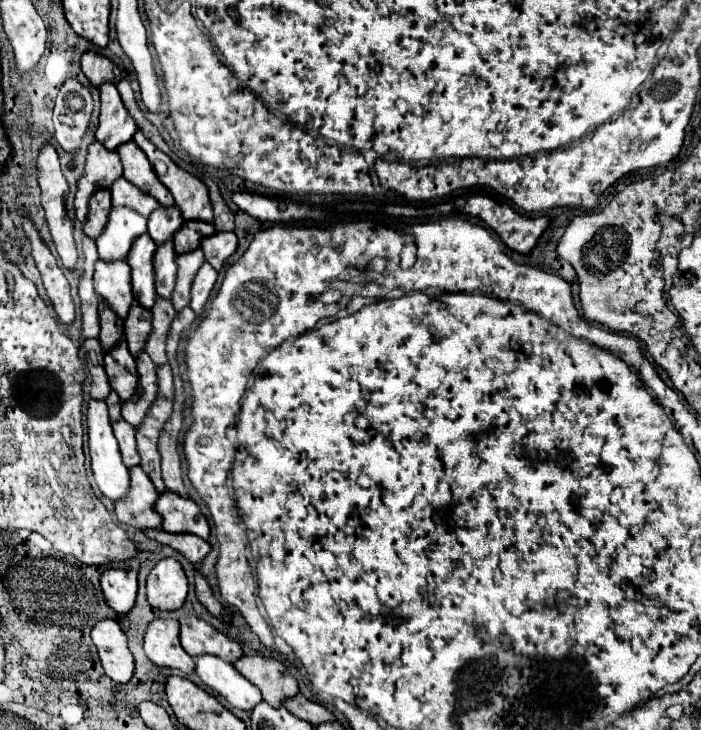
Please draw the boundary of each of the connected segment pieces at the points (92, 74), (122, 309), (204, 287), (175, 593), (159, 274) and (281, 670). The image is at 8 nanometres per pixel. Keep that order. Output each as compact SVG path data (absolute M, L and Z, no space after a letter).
M87 51L81 57L81 69L83 69L85 77L91 81L91 85L95 85L95 87L101 87L103 83L117 85L123 79L121 69L111 59L107 59L95 51Z
M101 259L97 261L97 265L95 265L95 291L97 291L97 295L121 317L121 319L127 319L127 315L129 315L129 309L131 309L131 305L133 305L133 301L135 301L135 297L133 297L133 287L131 287L131 269L129 269L129 265L127 265L127 261L123 261L123 263L103 263Z
M203 263L203 267L199 269L199 273L195 277L193 289L191 289L191 309L197 315L203 313L203 307L209 301L209 295L211 295L215 281L217 281L217 271L209 263Z
M161 559L147 575L147 599L155 609L179 609L187 597L187 577L177 559Z
M167 243L167 247L157 247L153 267L155 267L157 293L165 299L171 299L175 281L177 281L177 263L175 263L173 243Z
M243 655L233 665L245 679L249 679L261 691L263 699L271 705L281 705L283 699L299 691L297 679L277 659L263 655Z

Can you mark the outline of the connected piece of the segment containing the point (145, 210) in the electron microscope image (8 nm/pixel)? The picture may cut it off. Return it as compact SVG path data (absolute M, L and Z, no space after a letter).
M123 177L113 183L111 197L113 197L113 207L129 207L143 217L149 217L159 207L159 203L151 195L139 191Z

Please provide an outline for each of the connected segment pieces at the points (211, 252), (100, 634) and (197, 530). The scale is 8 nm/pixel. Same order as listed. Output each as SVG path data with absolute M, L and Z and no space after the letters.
M215 233L209 239L203 239L201 249L205 253L205 259L221 271L227 259L237 251L237 237L235 233Z
M101 619L91 631L91 639L97 645L105 675L115 683L127 683L133 677L133 655L117 621Z
M167 491L157 499L155 511L163 517L163 529L169 533L191 533L201 539L209 537L207 517L191 499L183 499L173 491Z

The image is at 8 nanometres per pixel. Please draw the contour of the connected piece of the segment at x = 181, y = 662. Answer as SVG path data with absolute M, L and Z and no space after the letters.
M153 619L145 631L143 647L147 657L159 667L179 669L183 673L191 673L195 669L193 657L179 643L177 619Z

